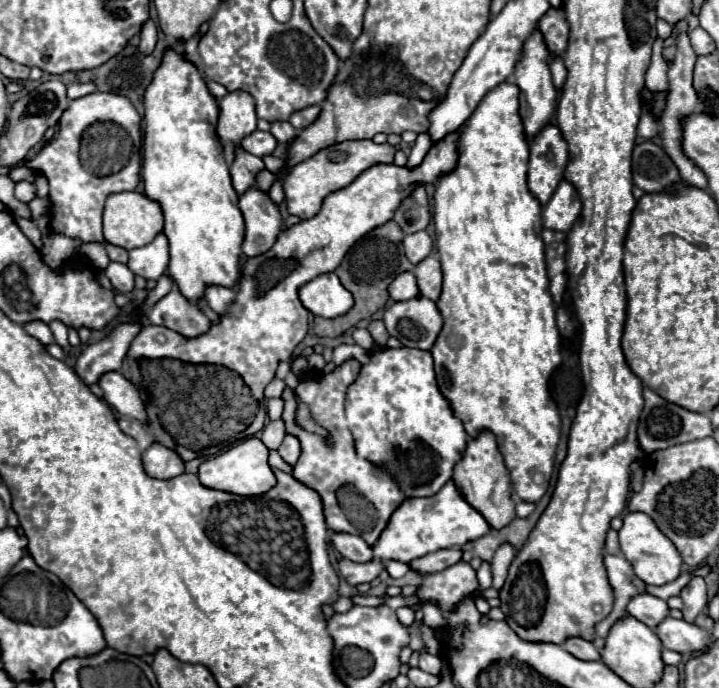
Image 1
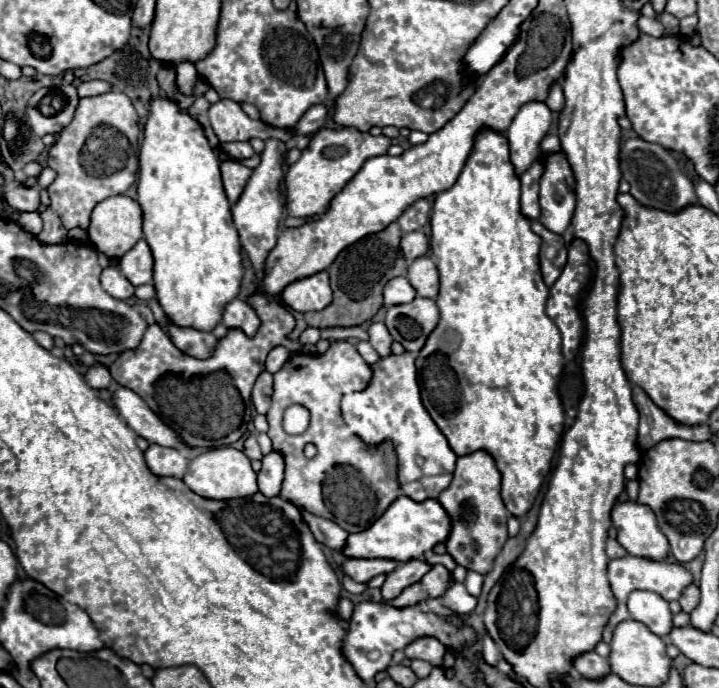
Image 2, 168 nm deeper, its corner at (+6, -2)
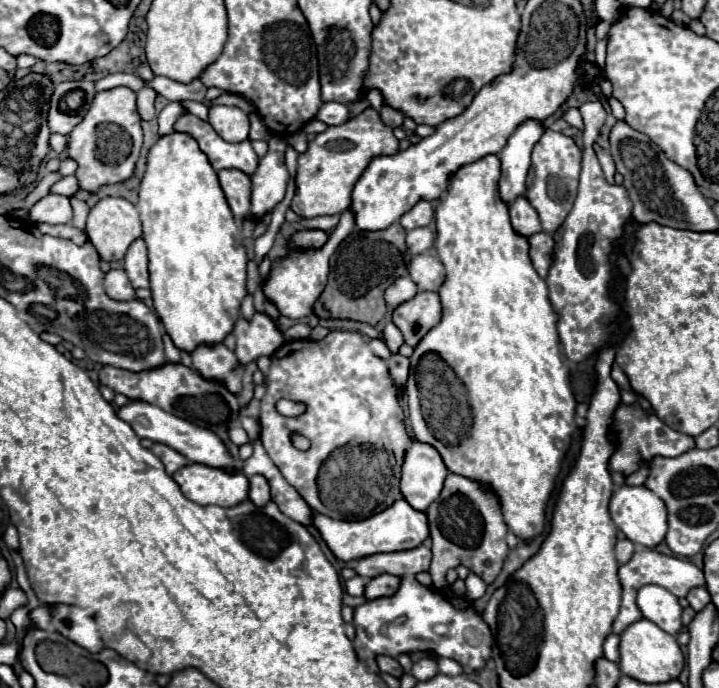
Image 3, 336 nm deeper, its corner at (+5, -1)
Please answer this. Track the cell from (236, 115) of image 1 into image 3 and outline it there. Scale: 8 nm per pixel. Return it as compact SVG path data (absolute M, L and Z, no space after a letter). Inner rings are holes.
M212 106L208 122L226 142L248 140L250 130L248 114L236 106Z

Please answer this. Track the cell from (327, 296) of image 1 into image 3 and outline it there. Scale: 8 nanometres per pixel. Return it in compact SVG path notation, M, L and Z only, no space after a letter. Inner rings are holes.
M346 210L340 216L340 224L336 226L336 230L330 234L330 242L322 248L322 250L304 250L304 252L292 252L288 254L284 260L278 260L272 264L272 272L270 278L264 282L264 294L266 298L270 298L278 312L282 316L288 318L302 318L308 316L312 312L314 302L320 298L320 294L324 292L328 274L329 274L329 260L336 248L341 244L342 240L352 232L354 228L354 216L350 210Z

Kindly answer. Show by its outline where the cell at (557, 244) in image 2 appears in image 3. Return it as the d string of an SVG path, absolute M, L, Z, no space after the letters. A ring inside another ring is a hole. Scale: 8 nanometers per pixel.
M540 232L540 234L532 234L528 242L530 242L530 258L534 268L542 278L546 278L554 262L554 238L550 234Z

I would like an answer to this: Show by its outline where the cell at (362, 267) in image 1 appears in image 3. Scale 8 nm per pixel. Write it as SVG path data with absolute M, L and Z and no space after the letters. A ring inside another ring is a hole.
M394 222L386 230L360 232L354 230L330 258L330 276L322 298L314 304L318 318L346 318L376 326L386 314L384 290L400 276L406 276L406 230Z

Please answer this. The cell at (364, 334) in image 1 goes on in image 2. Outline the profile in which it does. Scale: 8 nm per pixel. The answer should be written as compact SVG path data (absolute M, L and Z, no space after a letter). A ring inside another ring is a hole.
M327 327L321 329L321 339L339 341L339 339L369 339L363 327Z

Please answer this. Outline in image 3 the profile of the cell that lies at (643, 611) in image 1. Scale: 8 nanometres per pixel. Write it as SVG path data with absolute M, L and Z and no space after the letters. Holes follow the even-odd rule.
M642 586L638 590L636 602L642 616L654 622L656 626L660 626L664 632L676 636L682 630L682 622L680 622L682 606L678 604L678 598L674 598L674 594L670 594L666 588Z

